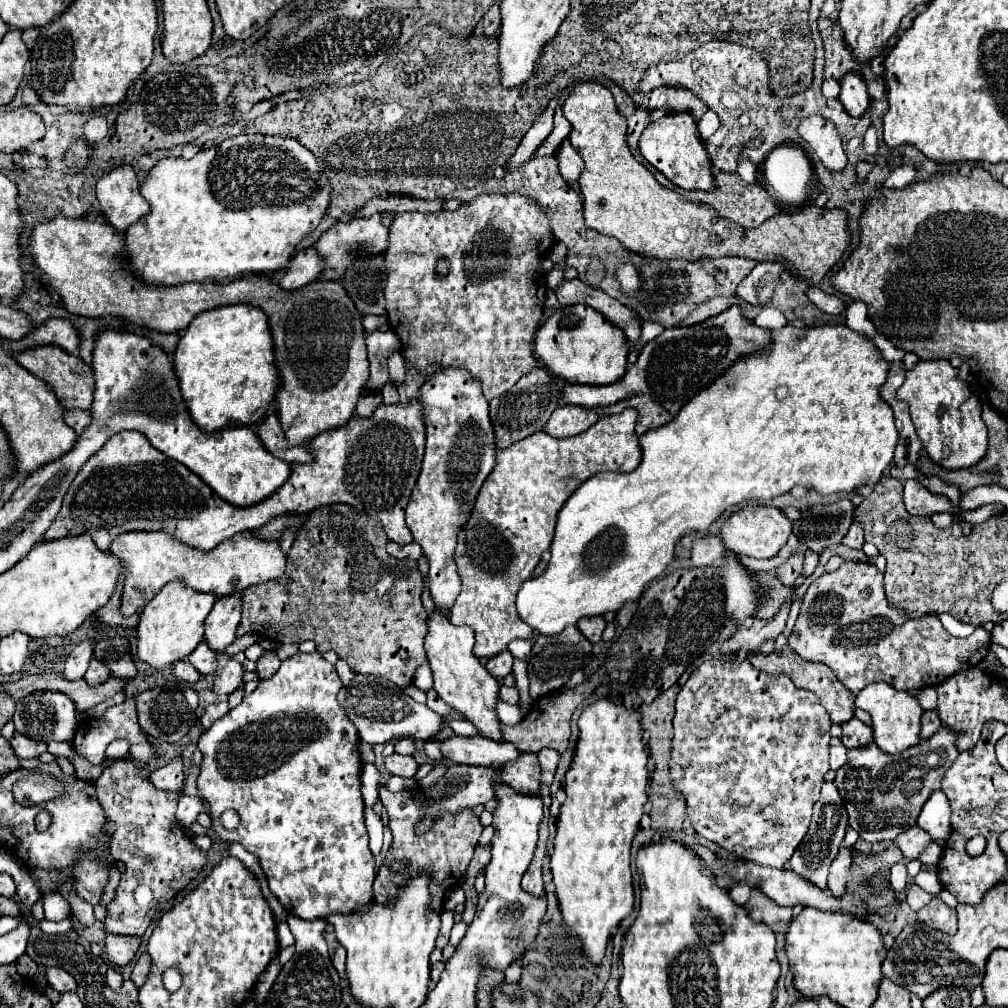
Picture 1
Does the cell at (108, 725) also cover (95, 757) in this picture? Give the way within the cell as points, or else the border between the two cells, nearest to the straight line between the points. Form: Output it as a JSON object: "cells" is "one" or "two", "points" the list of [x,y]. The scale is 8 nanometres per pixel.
{"cells":"one","points":[[100,741]]}

